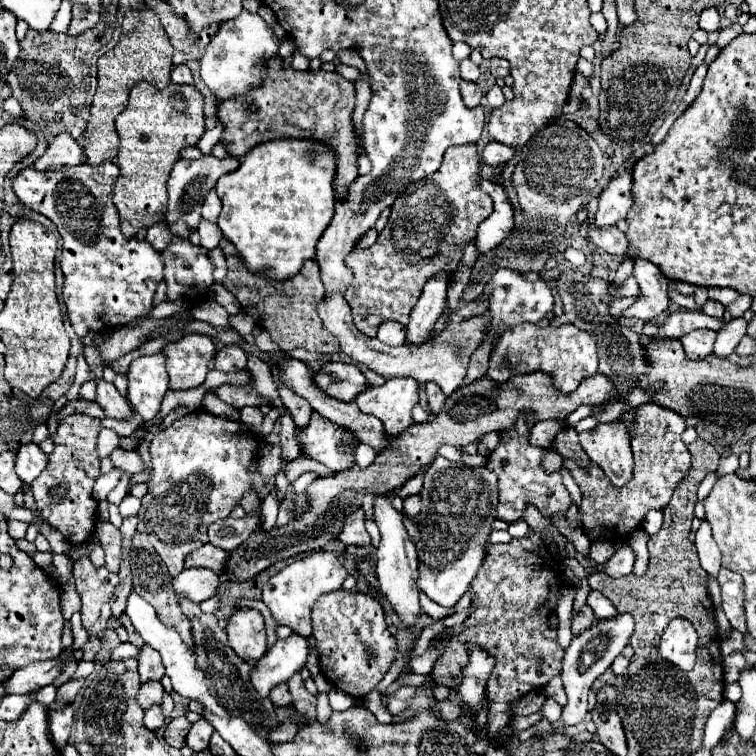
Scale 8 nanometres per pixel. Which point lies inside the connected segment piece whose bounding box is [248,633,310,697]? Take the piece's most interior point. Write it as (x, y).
(284, 658)

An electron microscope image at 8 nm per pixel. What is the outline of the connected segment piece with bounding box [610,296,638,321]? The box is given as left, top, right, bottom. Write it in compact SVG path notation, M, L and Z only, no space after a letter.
M638 296L612 300L610 303L610 313L614 320L617 321L621 317L622 312L630 307L636 301L636 299L638 299Z

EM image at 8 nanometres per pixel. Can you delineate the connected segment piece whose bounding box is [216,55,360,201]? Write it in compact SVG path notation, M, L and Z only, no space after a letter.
M274 55L268 63L268 77L244 95L234 95L220 101L216 111L218 121L224 127L222 145L228 155L244 157L254 145L260 143L260 133L270 133L270 139L308 139L320 141L334 149L336 153L336 177L334 193L338 201L344 201L348 187L358 177L358 135L352 125L352 111L356 105L354 83L342 79L338 73L328 71L294 71L284 67L284 59Z

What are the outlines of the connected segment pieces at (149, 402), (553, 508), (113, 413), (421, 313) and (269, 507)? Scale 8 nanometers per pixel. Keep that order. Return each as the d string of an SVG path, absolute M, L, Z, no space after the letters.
M164 353L144 355L132 361L128 371L128 401L142 417L156 417L168 391Z
M524 413L518 415L516 423L512 429L498 431L500 443L498 447L488 455L488 469L496 473L498 477L498 505L496 505L496 519L502 519L506 523L516 523L524 517L524 511L528 505L534 505L542 517L552 519L556 515L566 515L568 507L572 505L570 493L566 491L562 483L560 473L546 473L542 465L544 449L536 447L528 441L530 437L530 427L526 425Z
M104 379L96 381L96 403L106 411L108 417L126 419L132 415L132 409L128 401L118 393L118 389L112 383L106 383Z
M436 275L432 281L424 285L424 291L410 313L410 321L406 325L406 343L420 345L432 337L432 329L436 319L446 307L446 289L448 277Z
M272 493L264 499L262 507L260 507L260 519L262 519L262 527L268 531L276 525L276 515L278 515L278 507L276 507L276 499L272 499Z

